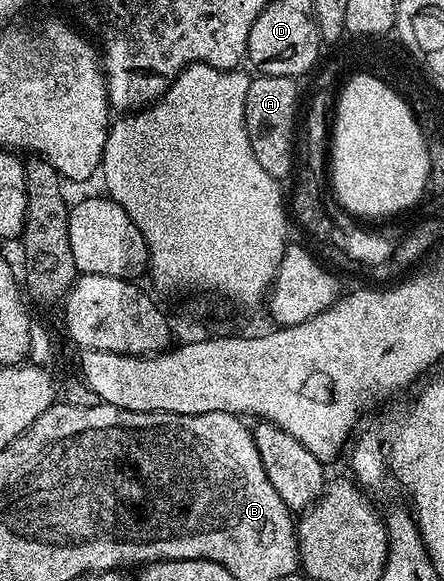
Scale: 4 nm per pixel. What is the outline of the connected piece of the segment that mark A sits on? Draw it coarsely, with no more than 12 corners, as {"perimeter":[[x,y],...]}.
{"perimeter":[[251,78],[246,128],[264,173],[295,170],[297,82]]}

